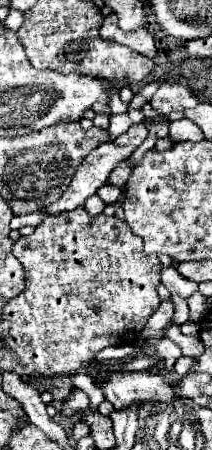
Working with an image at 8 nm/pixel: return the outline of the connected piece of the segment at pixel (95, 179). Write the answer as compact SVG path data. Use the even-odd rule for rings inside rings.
M158 115L158 117L154 117L154 119L148 119L146 123L136 123L136 125L132 125L124 135L120 135L118 139L114 139L114 141L110 141L110 143L102 143L100 147L96 147L94 151L90 151L90 155L86 155L86 159L78 165L78 171L74 173L74 179L72 179L70 187L62 193L62 197L60 197L54 205L48 207L48 213L54 215L54 213L60 213L60 211L72 211L72 209L84 205L84 201L86 201L90 195L94 195L100 185L106 183L110 171L112 171L122 159L126 159L128 155L132 155L132 151L148 137L148 125L150 125L150 123L156 123L156 125L158 125L158 123L166 123L166 121L168 121L168 119L166 119L164 115Z

